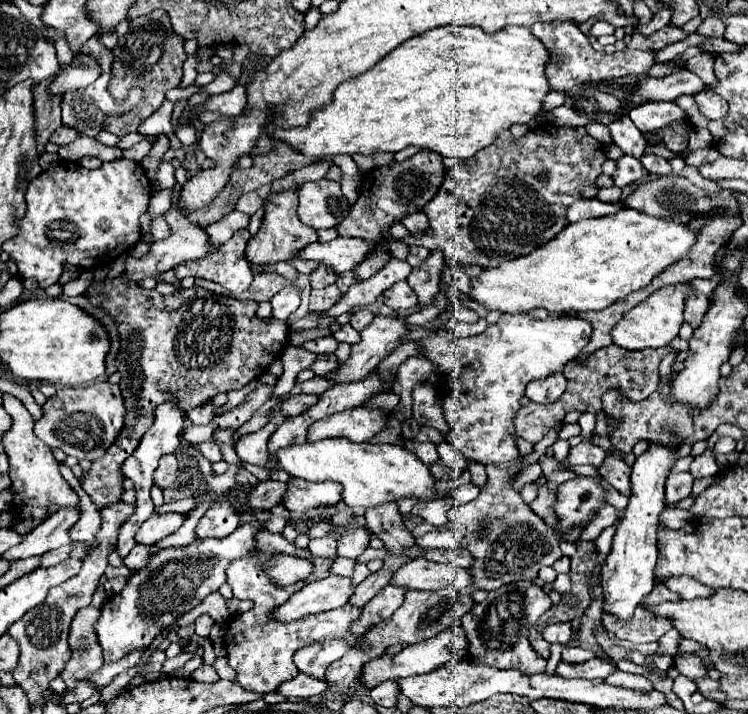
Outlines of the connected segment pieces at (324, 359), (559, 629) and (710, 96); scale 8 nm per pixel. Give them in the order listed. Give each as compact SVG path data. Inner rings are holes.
M318 355L316 363L312 365L312 371L316 375L330 375L338 371L338 359L336 355Z
M556 623L556 625L548 625L544 629L544 639L550 643L550 645L568 645L572 641L572 623Z
M714 91L698 93L696 95L696 103L698 103L698 109L702 111L702 115L710 115L710 119L722 119L728 113L726 101Z

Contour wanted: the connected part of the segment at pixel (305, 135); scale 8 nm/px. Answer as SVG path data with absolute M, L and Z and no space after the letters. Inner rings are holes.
M444 25L422 33L422 37L404 41L382 63L362 73L362 77L338 85L330 105L316 109L306 127L276 129L274 137L314 157L338 153L372 155L376 151L396 153L408 145L416 145L454 159L468 159L494 143L514 123L530 123L544 111L544 97L550 93L550 81L546 81L548 63L550 53L546 53L546 47L526 27L504 27L496 33L486 33L474 31L474 27Z

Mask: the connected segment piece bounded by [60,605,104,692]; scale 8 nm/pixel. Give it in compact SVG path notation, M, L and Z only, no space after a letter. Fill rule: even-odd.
M88 605L86 609L80 609L70 625L70 637L68 645L72 651L72 659L62 669L60 677L64 679L67 692L73 691L78 681L88 679L92 673L96 673L102 667L102 647L98 645L98 635L94 633L94 625L100 617L100 609L94 605Z

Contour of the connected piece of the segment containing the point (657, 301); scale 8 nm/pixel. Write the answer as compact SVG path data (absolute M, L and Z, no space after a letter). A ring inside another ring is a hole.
M718 277L712 279L694 279L688 283L678 283L678 285L666 285L658 291L654 291L648 299L638 303L634 309L630 309L622 321L614 327L612 331L612 341L624 349L646 349L646 347L666 347L672 339L678 337L678 331L684 323L684 301L686 293L690 291L700 291L704 295L710 295L714 287L720 283Z

